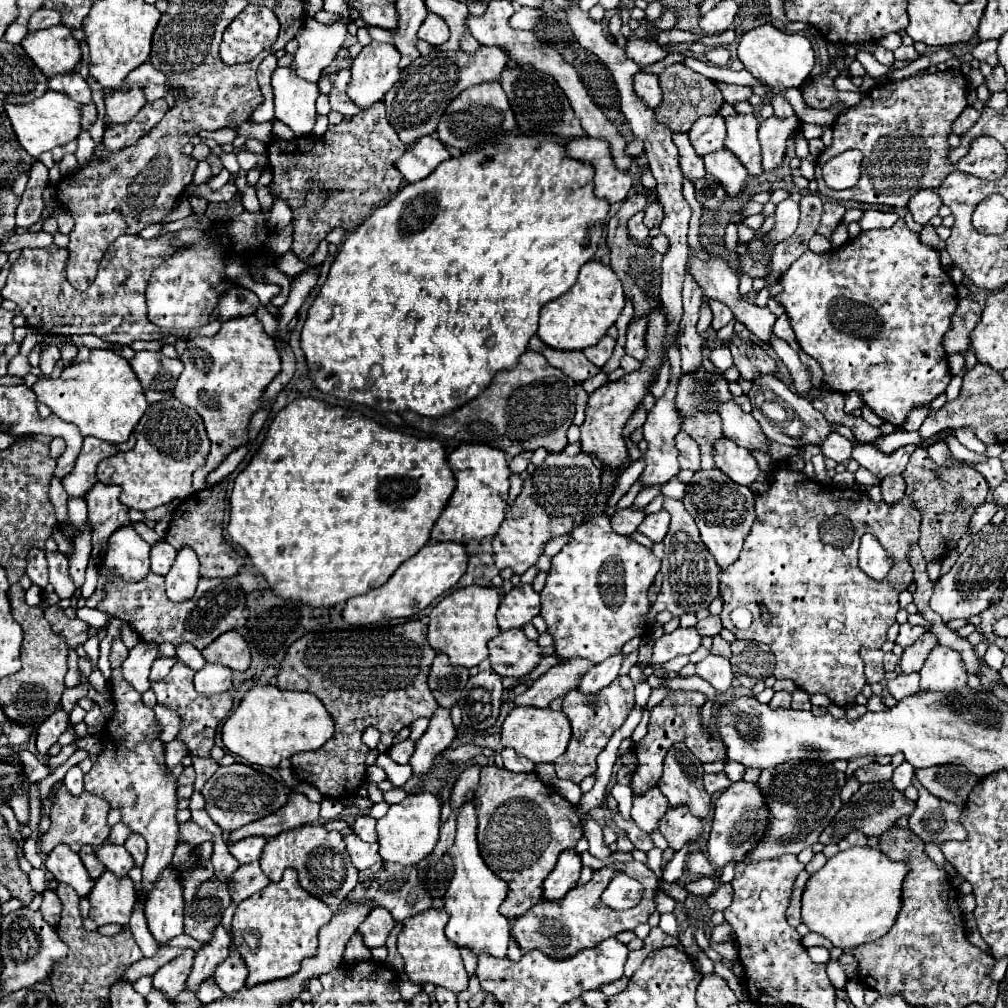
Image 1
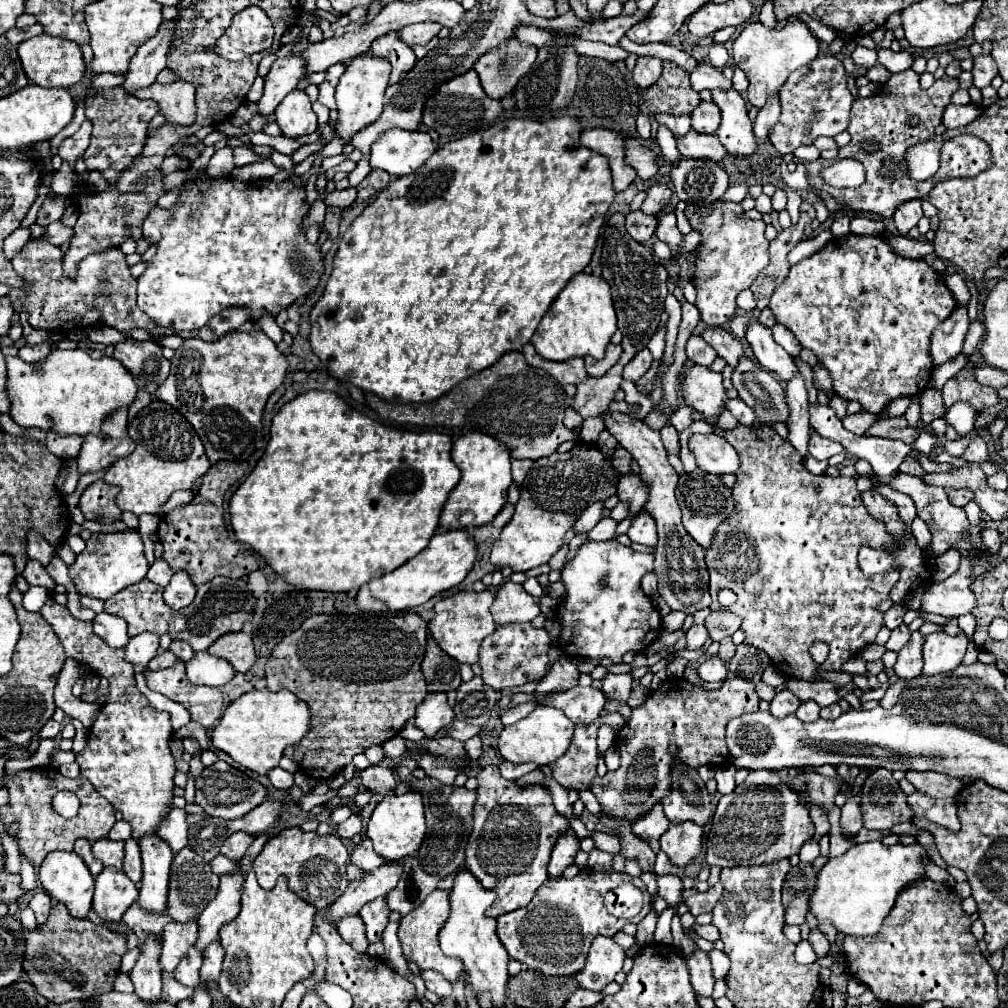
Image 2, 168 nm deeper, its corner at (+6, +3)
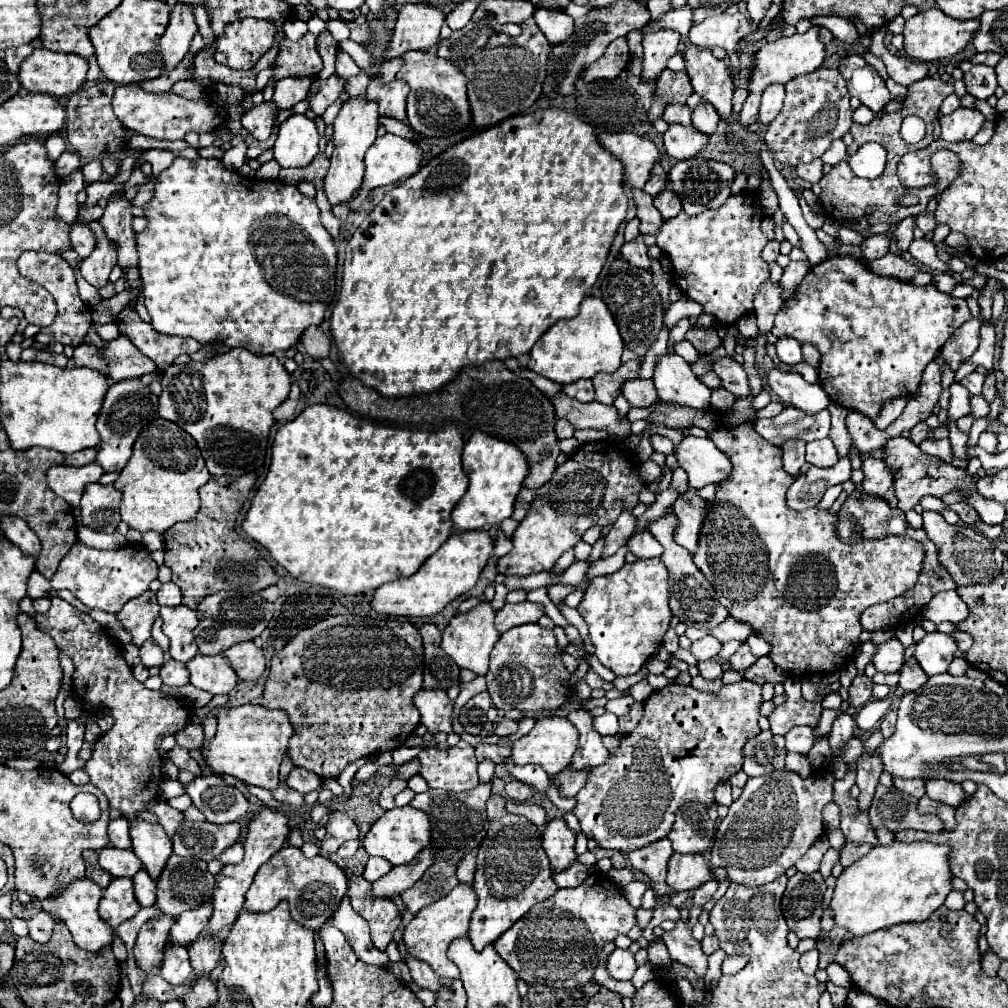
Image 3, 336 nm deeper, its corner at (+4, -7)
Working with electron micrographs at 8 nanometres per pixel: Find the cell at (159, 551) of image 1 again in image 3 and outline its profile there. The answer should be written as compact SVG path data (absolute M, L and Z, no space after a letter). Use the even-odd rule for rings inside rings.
M165 582L157 592L157 600L159 600L161 606L177 606L177 604L181 604L179 586L175 582Z

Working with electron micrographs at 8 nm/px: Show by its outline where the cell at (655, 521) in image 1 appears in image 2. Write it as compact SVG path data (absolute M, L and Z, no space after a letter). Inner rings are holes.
M641 512L641 516L633 518L631 526L629 526L629 532L627 536L631 538L631 542L639 542L639 544L645 544L645 546L651 546L655 548L657 546L657 532L655 532L655 520Z

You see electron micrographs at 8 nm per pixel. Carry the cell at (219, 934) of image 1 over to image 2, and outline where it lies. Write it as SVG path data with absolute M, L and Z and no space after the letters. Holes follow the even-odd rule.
M241 864L231 874L223 874L219 878L217 896L207 904L205 912L197 918L199 922L199 938L195 942L197 950L205 950L211 942L219 938L221 926L231 922L241 908L241 888L245 882L245 870Z

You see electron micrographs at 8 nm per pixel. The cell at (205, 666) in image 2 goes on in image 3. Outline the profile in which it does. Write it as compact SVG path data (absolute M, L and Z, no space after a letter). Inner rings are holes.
M197 654L191 662L187 662L187 670L191 674L193 686L205 692L211 692L215 696L229 694L237 684L237 674L223 658L223 654L217 654L217 656Z

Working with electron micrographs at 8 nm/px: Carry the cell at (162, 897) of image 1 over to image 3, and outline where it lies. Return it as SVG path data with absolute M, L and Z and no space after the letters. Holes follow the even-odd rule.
M141 818L131 822L129 828L131 828L133 852L143 862L143 868L147 870L147 874L157 882L169 856L173 854L169 836L159 824L149 824Z

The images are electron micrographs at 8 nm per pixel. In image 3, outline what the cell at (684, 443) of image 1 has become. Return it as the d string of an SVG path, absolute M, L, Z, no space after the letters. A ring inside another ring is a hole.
M659 434L651 436L651 444L653 444L653 450L655 450L655 452L663 452L665 456L673 454L673 444L671 444L671 440L665 438L665 436L659 436Z

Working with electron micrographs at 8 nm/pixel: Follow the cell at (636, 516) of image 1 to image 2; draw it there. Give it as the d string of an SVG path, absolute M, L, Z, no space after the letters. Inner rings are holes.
M603 518L603 520L599 520L599 524L597 524L587 536L589 536L589 540L595 540L595 542L609 540L609 538L613 538L615 528L617 528L617 522L615 522L615 520L611 520L611 518Z

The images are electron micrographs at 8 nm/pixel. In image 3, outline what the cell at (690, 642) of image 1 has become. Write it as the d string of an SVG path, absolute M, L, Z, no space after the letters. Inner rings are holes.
M705 636L697 642L691 644L691 654L697 658L697 660L709 660L709 658L715 658L717 652L721 648L721 642L713 636Z

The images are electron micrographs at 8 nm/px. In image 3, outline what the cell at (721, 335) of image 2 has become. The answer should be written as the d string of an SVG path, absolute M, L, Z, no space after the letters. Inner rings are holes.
M691 328L685 338L687 338L699 352L705 352L705 354L713 354L713 352L723 344L723 340L717 336L715 328L705 330L705 332L703 332L703 330L697 330L697 328Z

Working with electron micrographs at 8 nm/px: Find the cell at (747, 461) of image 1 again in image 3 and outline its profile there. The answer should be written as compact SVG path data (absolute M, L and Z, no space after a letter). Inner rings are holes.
M685 436L681 444L675 446L675 454L681 468L689 474L691 488L717 484L731 476L731 460L711 442L711 438Z

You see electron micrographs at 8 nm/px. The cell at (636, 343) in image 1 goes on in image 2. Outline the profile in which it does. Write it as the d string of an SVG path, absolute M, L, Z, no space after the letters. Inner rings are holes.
M643 348L623 370L623 380L629 380L629 382L637 382L649 368L651 368L651 352L647 348Z

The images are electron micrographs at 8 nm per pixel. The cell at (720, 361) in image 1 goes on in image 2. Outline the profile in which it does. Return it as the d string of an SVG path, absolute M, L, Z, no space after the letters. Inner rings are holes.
M695 334L687 340L685 350L687 350L687 358L701 366L709 366L717 358L713 348L709 348L709 344L705 344L705 340L701 340L701 336L695 336Z

